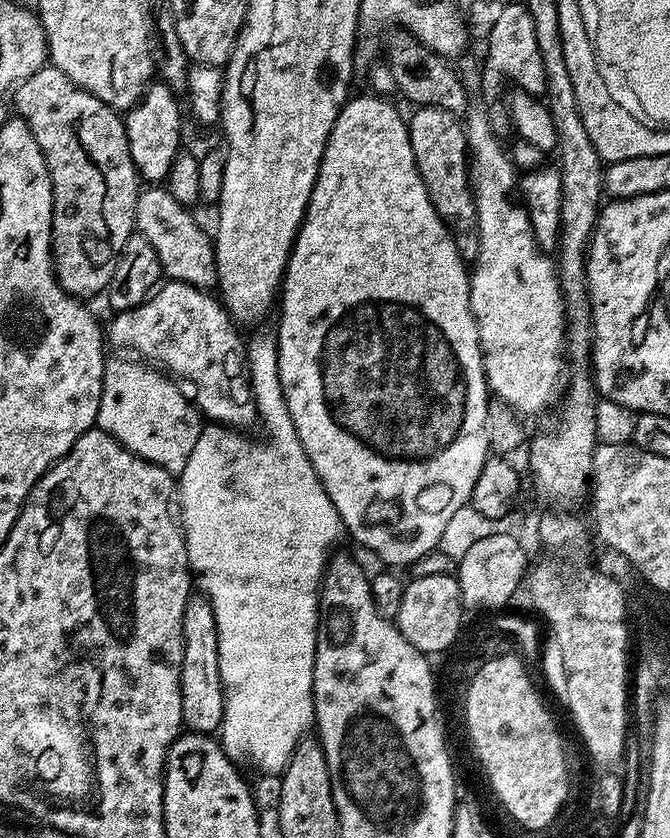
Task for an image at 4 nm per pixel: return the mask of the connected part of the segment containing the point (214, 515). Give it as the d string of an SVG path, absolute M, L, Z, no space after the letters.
M275 335L256 336L246 344L248 375L252 385L252 396L256 400L256 415L259 423L264 423L264 432L268 435L265 444L256 440L247 440L240 430L225 428L215 422L201 427L198 442L191 452L186 466L178 473L178 520L184 533L184 545L188 551L188 567L199 591L207 596L214 610L214 622L218 622L218 658L220 659L220 677L224 687L224 722L218 729L218 740L228 759L240 762L243 756L256 768L264 772L283 773L290 762L298 742L314 724L312 706L312 671L316 661L316 630L320 618L320 589L324 582L324 570L328 567L332 547L345 535L346 529L334 502L326 494L310 458L304 453L302 442L298 438L298 430L294 430L294 418L290 418L290 410L286 406L286 398L282 390L282 382L278 374L278 350Z

